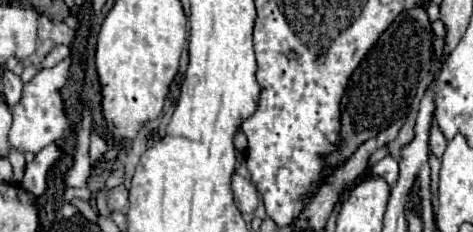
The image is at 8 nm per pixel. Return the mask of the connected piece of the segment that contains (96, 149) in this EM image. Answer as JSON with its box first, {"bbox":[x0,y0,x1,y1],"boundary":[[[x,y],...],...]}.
{"bbox":[90,134,106,162],"boundary":[[[92,134],[92,136],[90,136],[90,158],[92,158],[92,162],[96,162],[104,152],[106,152],[106,142],[104,142],[104,138]]]}

